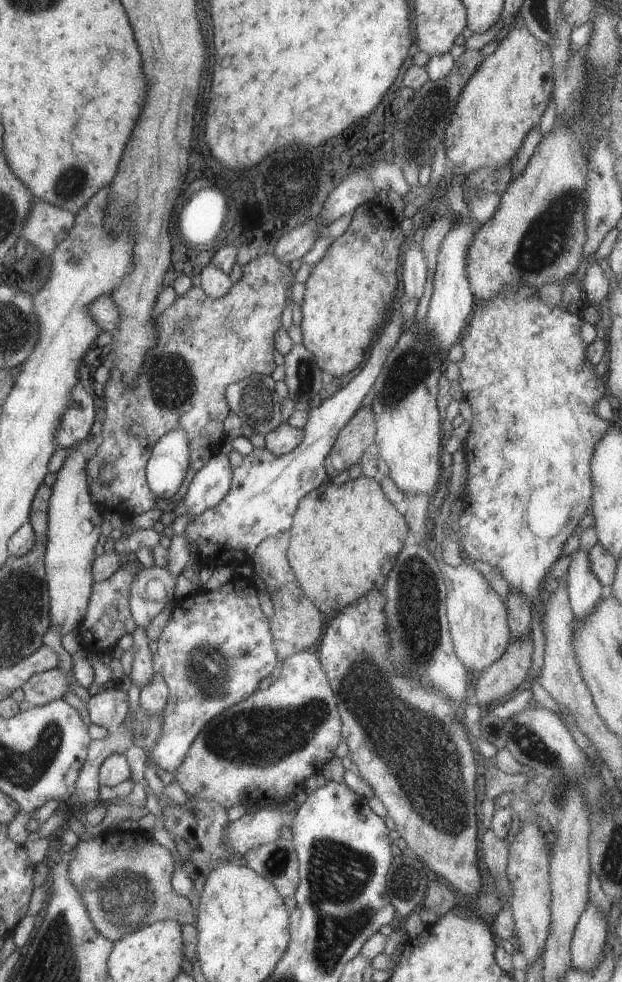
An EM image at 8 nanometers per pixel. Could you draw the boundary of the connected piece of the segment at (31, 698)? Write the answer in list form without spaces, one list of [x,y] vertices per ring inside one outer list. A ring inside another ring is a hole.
[[[57,667],[33,674],[22,687],[27,700],[32,707],[42,706],[48,702],[60,699],[66,692],[66,675]]]

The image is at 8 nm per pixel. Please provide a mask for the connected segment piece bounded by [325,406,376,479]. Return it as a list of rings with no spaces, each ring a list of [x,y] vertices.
[[[360,407],[339,432],[334,446],[325,460],[331,479],[361,462],[362,455],[375,444],[375,414],[370,407]]]

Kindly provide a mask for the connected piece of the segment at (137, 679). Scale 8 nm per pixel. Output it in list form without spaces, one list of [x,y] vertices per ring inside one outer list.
[[[137,626],[132,632],[133,665],[131,668],[132,683],[140,688],[145,687],[155,673],[153,667],[153,653],[148,647],[149,638],[146,629]]]

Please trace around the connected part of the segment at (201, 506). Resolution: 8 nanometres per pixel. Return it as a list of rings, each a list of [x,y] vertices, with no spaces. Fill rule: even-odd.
[[[216,453],[192,478],[186,496],[174,510],[175,519],[185,513],[202,514],[216,506],[231,488],[233,467],[228,455]]]

